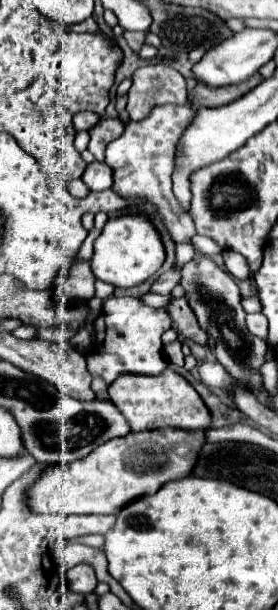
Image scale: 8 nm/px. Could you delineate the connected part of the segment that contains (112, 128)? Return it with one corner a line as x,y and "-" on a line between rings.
101,118
101,122
97,126
93,126
91,134
91,142
89,142
89,152
95,156
97,162
103,162
105,158
105,148
109,146
109,142
113,142
121,132
123,132
123,122
119,118
113,120
105,120

